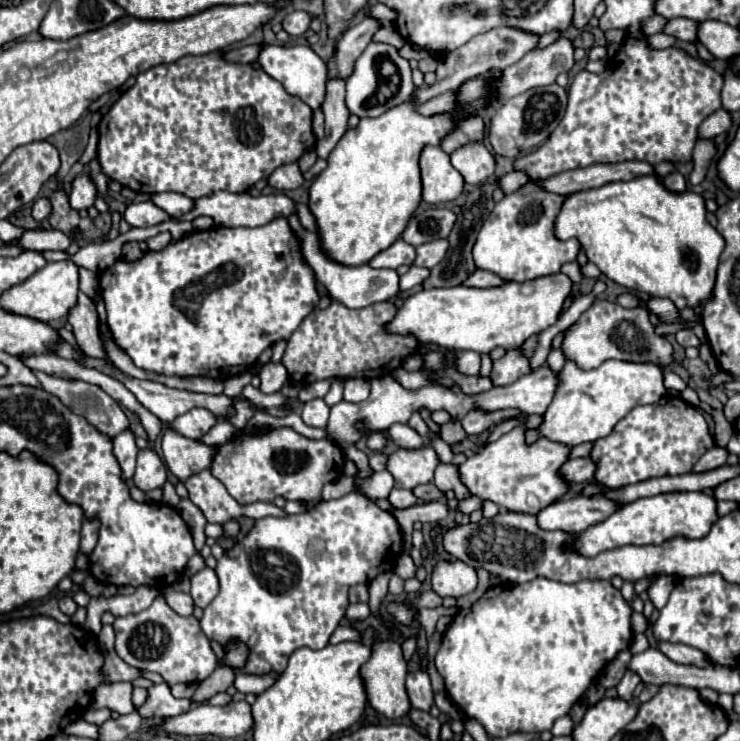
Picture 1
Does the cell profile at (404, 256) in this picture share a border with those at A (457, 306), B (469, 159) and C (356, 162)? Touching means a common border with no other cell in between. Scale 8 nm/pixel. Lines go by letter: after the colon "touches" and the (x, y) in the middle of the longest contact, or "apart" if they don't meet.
A: apart
B: apart
C: touches (382, 249)

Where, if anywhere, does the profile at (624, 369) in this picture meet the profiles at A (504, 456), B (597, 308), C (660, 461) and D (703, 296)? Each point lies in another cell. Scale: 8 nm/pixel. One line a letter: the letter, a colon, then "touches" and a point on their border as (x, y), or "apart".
A: touches (545, 437)
B: touches (613, 359)
C: touches (627, 414)
D: apart

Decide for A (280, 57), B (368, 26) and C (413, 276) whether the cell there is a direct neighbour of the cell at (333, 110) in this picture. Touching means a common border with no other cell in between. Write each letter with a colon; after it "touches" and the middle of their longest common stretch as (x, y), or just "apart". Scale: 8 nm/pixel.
A: touches (325, 93)
B: touches (337, 76)
C: apart

